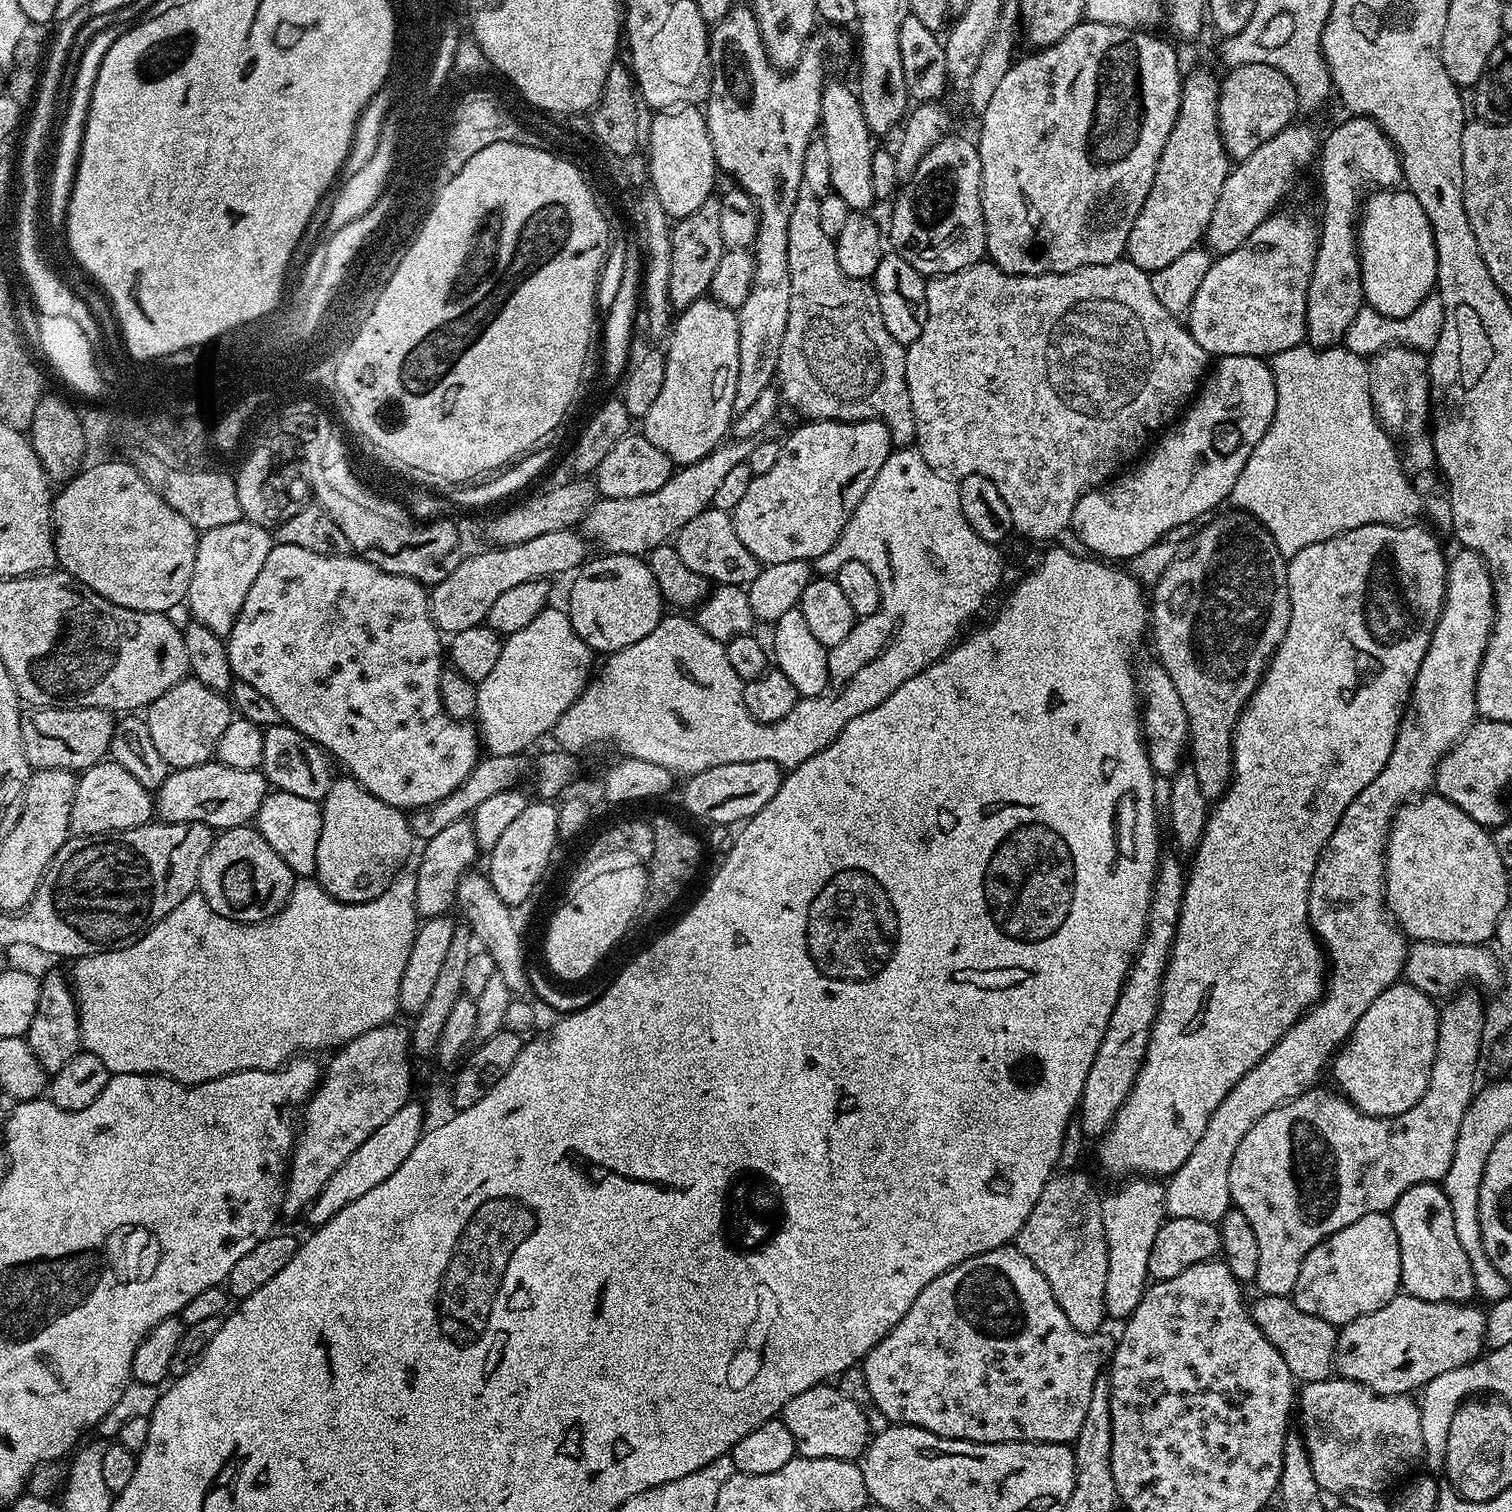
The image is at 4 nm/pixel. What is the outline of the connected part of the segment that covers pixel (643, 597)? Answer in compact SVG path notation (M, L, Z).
M600 554L597 560L591 560L589 559L575 573L576 581L568 592L566 611L570 622L576 633L588 643L593 653L611 654L626 646L634 646L634 642L646 638L646 634L650 634L650 630L654 630L654 626L658 626L658 622L662 619L662 611L660 612L662 601L658 582L654 582L654 574L650 574L647 563L638 556Z

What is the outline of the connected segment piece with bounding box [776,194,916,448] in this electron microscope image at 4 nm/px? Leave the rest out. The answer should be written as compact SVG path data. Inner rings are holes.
M802 194L794 202L794 210L790 213L790 226L788 227L788 269L790 270L790 318L786 318L786 338L782 338L782 350L778 354L778 368L776 380L780 399L804 416L805 421L814 420L841 420L842 422L854 422L855 420L881 420L892 432L892 442L896 448L907 448L916 438L916 419L914 418L914 406L910 406L910 390L906 386L906 358L904 357L905 345L899 344L886 330L886 322L882 322L882 310L878 306L878 294L875 287L868 280L850 278L838 266L838 254L836 253L836 241L827 236L822 230L822 214L818 210L819 199L814 196Z

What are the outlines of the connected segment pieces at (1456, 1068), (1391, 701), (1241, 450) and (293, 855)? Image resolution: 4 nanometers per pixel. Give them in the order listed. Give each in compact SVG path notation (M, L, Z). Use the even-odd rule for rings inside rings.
M1461 990L1447 1001L1445 1008L1439 1009L1440 1029L1438 1030L1438 1046L1436 1047L1436 1057L1434 1066L1430 1074L1430 1082L1422 1094L1422 1098L1413 1108L1406 1110L1397 1116L1368 1116L1365 1112L1359 1112L1357 1108L1344 1099L1343 1095L1335 1091L1327 1092L1321 1086L1313 1086L1307 1092L1300 1096L1295 1096L1292 1100L1280 1104L1270 1114L1266 1114L1242 1138L1238 1150L1234 1154L1234 1162L1230 1162L1230 1194L1235 1211L1246 1214L1250 1226L1254 1229L1254 1235L1258 1237L1258 1274L1254 1281L1255 1287L1260 1287L1259 1291L1266 1296L1286 1296L1291 1297L1294 1290L1294 1282L1298 1282L1298 1270L1302 1270L1302 1262L1314 1246L1322 1243L1327 1236L1333 1236L1338 1230L1350 1226L1350 1222L1358 1222L1366 1214L1375 1212L1387 1213L1410 1190L1415 1184L1435 1184L1443 1181L1446 1170L1450 1170L1450 1162L1454 1158L1454 1142L1458 1142L1458 1126L1462 1126L1462 1118L1468 1109L1468 1103L1472 1101L1474 1093L1477 1091L1476 1084L1476 1063L1482 1060L1482 1030L1484 1028L1484 1019L1486 1004L1480 1001L1481 993L1476 990Z
M1412 522L1407 526L1367 524L1361 528L1346 530L1334 538L1326 538L1326 542L1314 542L1314 546L1298 550L1298 554L1294 554L1287 561L1290 626L1286 626L1286 634L1269 660L1268 668L1264 671L1255 694L1248 699L1248 704L1236 719L1236 732L1232 735L1232 779L1224 795L1215 801L1214 807L1209 811L1202 842L1191 857L1192 868L1190 864L1190 871L1184 882L1182 910L1172 943L1172 956L1168 960L1168 969L1160 991L1160 1013L1156 1015L1148 1049L1134 1086L1126 1102L1122 1102L1118 1114L1112 1119L1111 1126L1098 1140L1100 1149L1097 1150L1096 1156L1100 1159L1101 1166L1112 1176L1171 1177L1172 1173L1182 1166L1182 1162L1186 1162L1186 1158L1194 1154L1194 1146L1198 1146L1198 1138L1206 1134L1206 1122L1210 1122L1222 1098L1226 1098L1233 1086L1247 1072L1254 1070L1254 1066L1258 1066L1258 1062L1266 1058L1270 1050L1274 1050L1276 1043L1293 1028L1296 1021L1325 995L1326 952L1308 923L1310 886L1316 863L1324 853L1324 847L1334 834L1346 806L1350 806L1350 802L1354 802L1354 798L1358 798L1358 794L1362 794L1362 790L1366 790L1366 786L1370 786L1370 782L1378 778L1394 750L1394 742L1400 729L1400 717L1408 707L1408 698L1412 695L1422 658L1426 658L1430 638L1438 626L1448 585L1448 560L1446 555L1444 556L1443 546L1440 545L1441 537L1435 531L1432 532L1427 532L1420 522Z
M1258 356L1219 357L1182 419L1173 423L1155 441L1156 449L1154 444L1151 451L1128 470L1133 472L1125 471L1103 486L1092 489L1074 506L1071 527L1074 532L1076 528L1077 538L1089 548L1087 551L1093 557L1108 562L1131 562L1144 550L1160 542L1174 527L1192 526L1199 516L1207 517L1211 508L1218 507L1223 500L1231 497L1234 482L1238 482L1238 474L1242 474L1254 446L1258 446L1262 434L1266 434L1275 409L1274 374L1267 359Z
M269 791L268 797L262 802L254 824L274 846L274 854L290 866L293 877L312 878L316 874L316 859L318 858L318 834L322 834L321 805L310 798L298 798L298 794Z

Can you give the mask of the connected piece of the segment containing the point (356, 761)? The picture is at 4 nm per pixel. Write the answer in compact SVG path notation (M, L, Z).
M273 543L270 554L266 554L266 562L262 562L262 570L258 570L258 578L254 578L254 586L250 586L246 594L246 602L242 602L242 610L230 634L226 637L226 643L233 677L249 683L258 690L259 694L268 698L278 710L283 723L298 729L303 736L310 737L315 744L319 744L335 759L337 756L349 768L345 769L352 779L357 780L370 794L382 798L382 802L401 810L415 810L446 798L446 794L462 786L462 782L466 782L466 778L482 758L482 745L477 729L471 723L453 720L442 706L440 697L442 644L440 648L440 639L442 639L441 633L432 620L429 589L414 578L390 574L360 559L355 554L327 556L318 554L314 550L302 550L302 546Z

